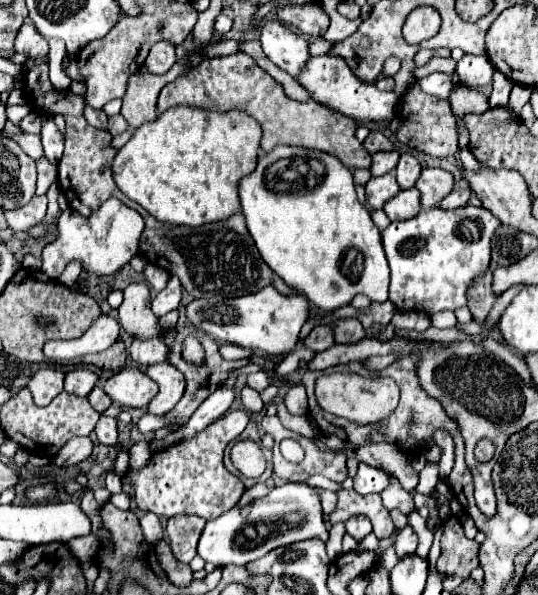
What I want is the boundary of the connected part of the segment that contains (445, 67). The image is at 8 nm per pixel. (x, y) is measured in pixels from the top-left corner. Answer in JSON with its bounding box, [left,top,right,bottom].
[415,56,455,80]

